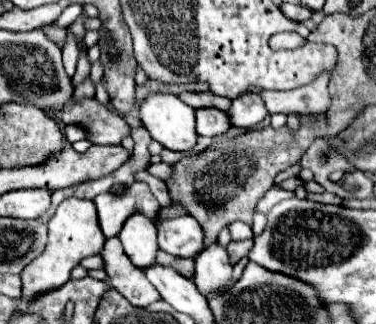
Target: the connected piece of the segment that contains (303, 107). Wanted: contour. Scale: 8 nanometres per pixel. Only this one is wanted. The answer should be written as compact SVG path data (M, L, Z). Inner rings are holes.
M321 73L315 81L291 91L261 91L255 87L251 91L261 93L269 113L317 115L317 113L325 113L331 103L327 81L329 81L329 73Z

